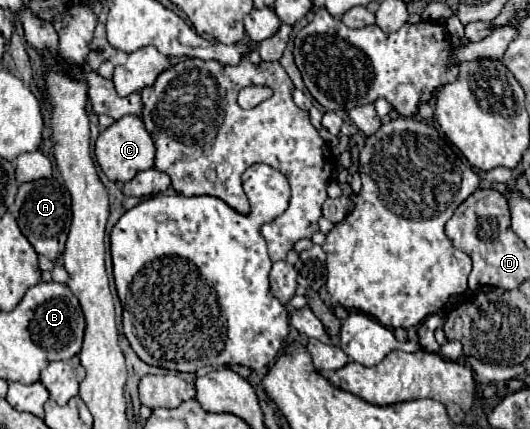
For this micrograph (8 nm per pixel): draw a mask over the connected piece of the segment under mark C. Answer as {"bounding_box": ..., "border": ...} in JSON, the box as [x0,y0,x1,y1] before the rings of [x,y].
{"bounding_box":[96,115,156,183],"border":[[[126,115],[124,119],[116,121],[112,127],[104,129],[96,139],[96,161],[100,163],[102,171],[110,181],[126,183],[136,177],[136,173],[154,167],[156,147],[150,133],[144,127],[144,121],[136,115]]]}

